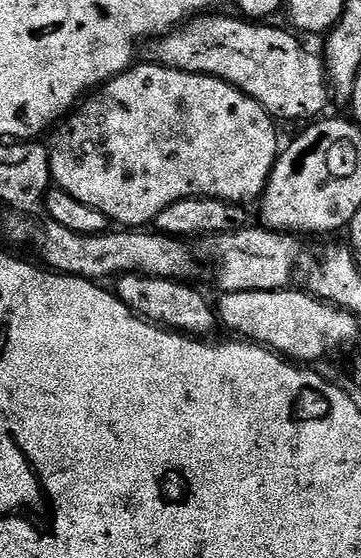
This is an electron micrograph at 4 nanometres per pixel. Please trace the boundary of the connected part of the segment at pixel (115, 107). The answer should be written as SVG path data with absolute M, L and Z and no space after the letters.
M153 61L145 62L131 65L127 71L120 73L115 79L110 79L93 93L87 94L81 106L73 113L67 114L53 128L54 136L48 139L50 179L53 186L64 193L72 193L72 197L76 197L76 201L84 201L84 205L92 205L92 209L100 209L100 213L104 213L107 219L126 229L142 229L153 224L155 217L164 213L164 209L168 209L168 205L176 205L176 201L181 199L223 199L226 203L243 205L250 205L253 199L254 202L261 200L262 193L266 189L266 182L270 180L274 162L280 154L278 131L274 128L275 120L270 112L265 111L260 104L252 101L252 97L248 97L240 89L236 89L216 77L177 71Z

